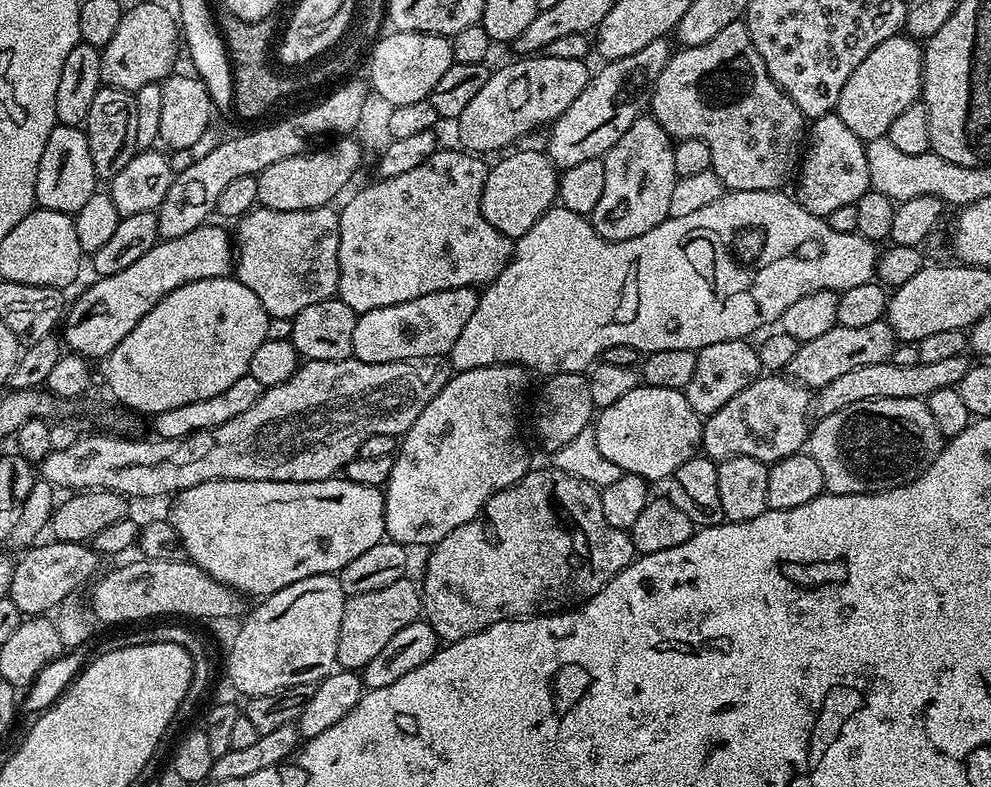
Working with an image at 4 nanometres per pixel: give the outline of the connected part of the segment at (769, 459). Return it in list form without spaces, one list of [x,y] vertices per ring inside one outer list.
[[[764,374],[746,390],[734,394],[722,410],[718,410],[713,416],[703,421],[704,432],[700,436],[703,455],[719,462],[726,458],[758,458],[758,462],[772,465],[782,458],[793,456],[805,447],[810,431],[810,419],[808,420],[808,407],[812,400],[809,389],[784,374]]]

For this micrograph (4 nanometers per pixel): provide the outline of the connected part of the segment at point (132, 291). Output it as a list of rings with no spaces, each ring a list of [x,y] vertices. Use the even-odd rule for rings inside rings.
[[[205,222],[200,227],[190,230],[190,234],[182,234],[178,238],[161,239],[150,250],[146,250],[146,254],[142,254],[138,262],[126,266],[126,270],[118,270],[118,274],[113,276],[93,279],[93,284],[73,304],[71,301],[62,320],[63,343],[73,353],[79,353],[85,358],[93,358],[92,356],[106,358],[116,349],[118,342],[122,342],[122,338],[126,338],[126,334],[130,334],[130,330],[134,330],[134,326],[138,326],[138,322],[142,322],[142,318],[146,318],[146,314],[150,314],[150,310],[154,310],[154,306],[158,306],[158,302],[166,298],[166,294],[178,290],[183,284],[229,275],[233,268],[233,241],[229,233],[227,236],[222,229],[215,228],[212,222]]]

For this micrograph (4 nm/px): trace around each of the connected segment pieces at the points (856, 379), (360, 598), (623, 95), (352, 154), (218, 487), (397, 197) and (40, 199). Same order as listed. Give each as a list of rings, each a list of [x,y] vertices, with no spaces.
[[[967,355],[945,358],[939,362],[918,363],[914,366],[898,366],[892,363],[891,359],[882,362],[874,362],[874,366],[858,366],[855,370],[849,370],[834,378],[834,382],[826,382],[815,393],[817,417],[829,416],[838,410],[852,408],[854,402],[866,402],[878,398],[914,398],[924,400],[934,390],[943,388],[955,388],[960,379],[966,374],[970,367],[970,360]]]
[[[412,578],[390,582],[382,590],[370,590],[370,594],[349,596],[342,610],[342,630],[338,630],[338,654],[336,663],[344,670],[363,670],[370,658],[376,657],[388,645],[390,638],[421,619],[422,592]]]
[[[664,38],[650,42],[626,58],[601,63],[601,68],[589,75],[582,94],[578,94],[578,98],[574,98],[574,102],[570,102],[570,106],[566,106],[562,115],[550,125],[552,133],[548,136],[546,151],[557,169],[603,158],[635,120],[649,111],[658,74],[662,74],[674,51],[668,42]]]
[[[340,138],[335,141],[336,148],[329,152],[309,150],[302,156],[286,158],[283,162],[274,162],[274,166],[266,166],[256,177],[258,182],[259,207],[270,210],[310,210],[311,208],[327,208],[332,199],[348,184],[348,179],[356,172],[360,164],[362,148],[355,139]]]
[[[343,478],[315,480],[314,482],[278,482],[277,480],[215,480],[202,482],[202,486],[190,486],[186,490],[175,493],[171,501],[170,519],[174,530],[180,535],[180,542],[187,559],[197,564],[206,574],[210,574],[227,588],[243,594],[245,597],[263,598],[290,586],[294,582],[302,582],[302,578],[311,576],[327,576],[338,574],[346,562],[354,562],[358,554],[366,554],[370,546],[381,543],[385,539],[384,530],[384,494],[381,489],[370,486],[358,486],[358,482],[350,482]]]
[[[455,147],[445,150],[438,150],[422,162],[422,166],[409,170],[406,174],[398,174],[398,178],[377,179],[376,184],[369,188],[364,188],[361,192],[356,192],[348,201],[344,208],[339,209],[340,213],[340,241],[338,242],[338,286],[336,291],[338,298],[350,306],[350,310],[355,312],[369,312],[378,310],[382,306],[394,306],[402,302],[410,302],[414,298],[422,298],[426,294],[434,294],[442,290],[454,290],[455,288],[476,288],[477,286],[487,286],[493,280],[506,270],[508,263],[512,261],[513,240],[506,234],[494,230],[486,218],[482,218],[482,186],[488,177],[489,165],[483,164],[479,155],[463,150],[457,150]]]
[[[57,123],[46,142],[46,150],[42,150],[42,162],[38,162],[38,178],[36,179],[36,204],[46,210],[58,210],[74,214],[90,202],[92,195],[98,191],[98,177],[94,170],[94,158],[90,156],[88,133],[83,127],[75,124]]]

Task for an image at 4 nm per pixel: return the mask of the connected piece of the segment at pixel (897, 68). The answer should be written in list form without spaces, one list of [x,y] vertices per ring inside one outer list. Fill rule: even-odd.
[[[897,34],[886,38],[882,46],[874,46],[874,50],[858,62],[858,70],[846,78],[842,94],[838,94],[835,115],[840,116],[862,141],[882,138],[887,136],[890,122],[894,122],[906,106],[921,99],[923,86],[924,53],[921,45],[907,34]]]

